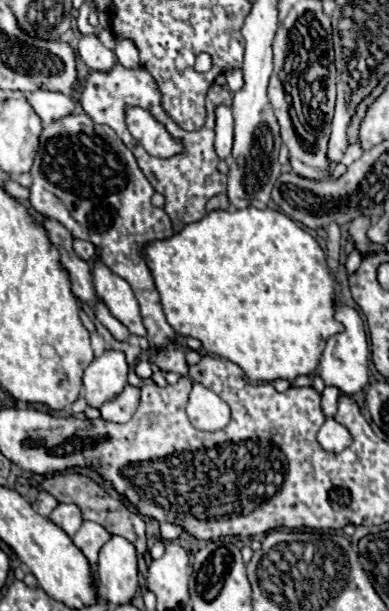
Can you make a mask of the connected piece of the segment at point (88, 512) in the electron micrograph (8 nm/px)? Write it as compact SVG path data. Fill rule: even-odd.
M74 471L48 475L48 477L44 479L44 483L40 485L40 489L52 493L58 503L74 503L74 505L78 505L86 521L100 523L108 533L122 535L122 537L130 539L132 545L136 547L136 551L140 553L140 557L146 555L146 531L144 531L144 521L142 521L142 517L136 515L136 513L130 513L128 507L126 507L120 499L110 497L98 483L94 483L94 481L88 479L86 475L80 475L80 473L74 473Z

